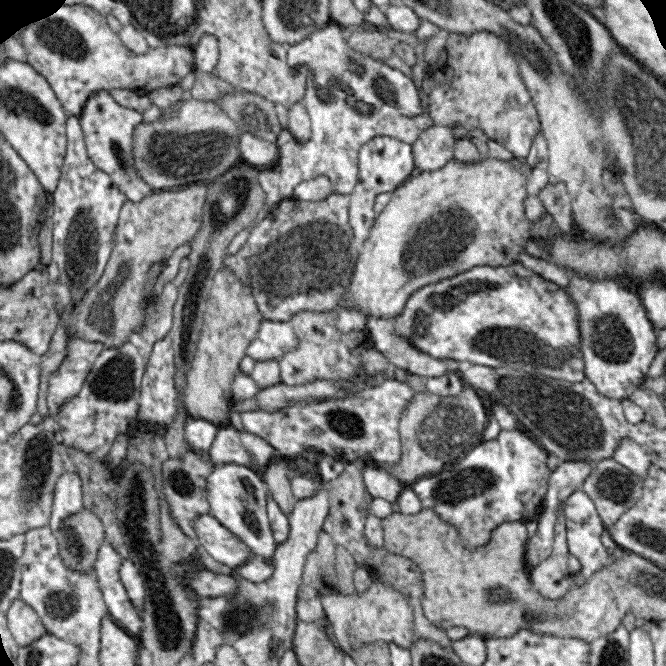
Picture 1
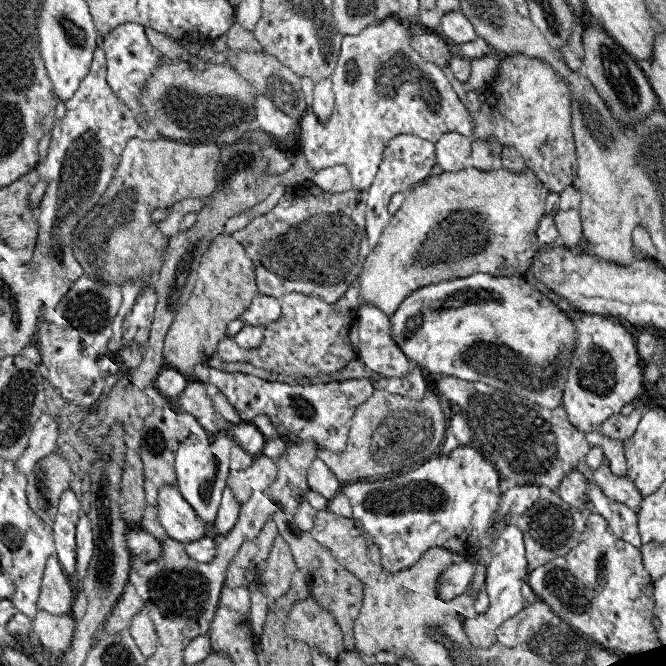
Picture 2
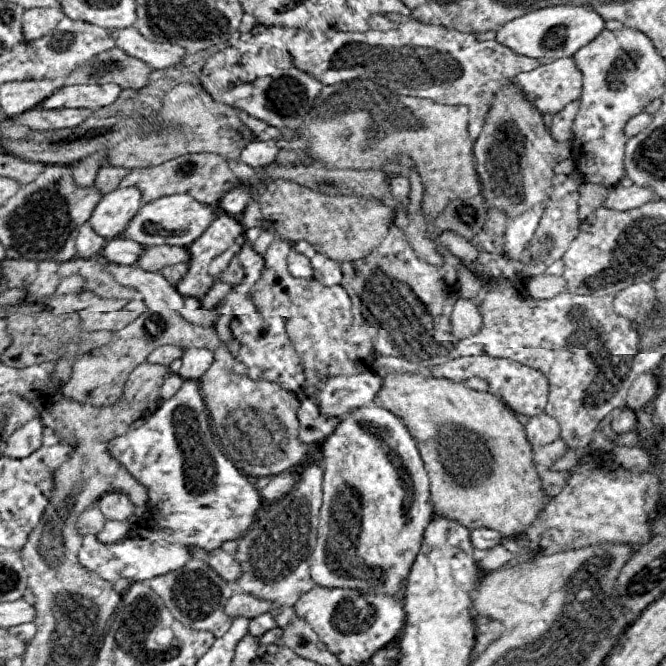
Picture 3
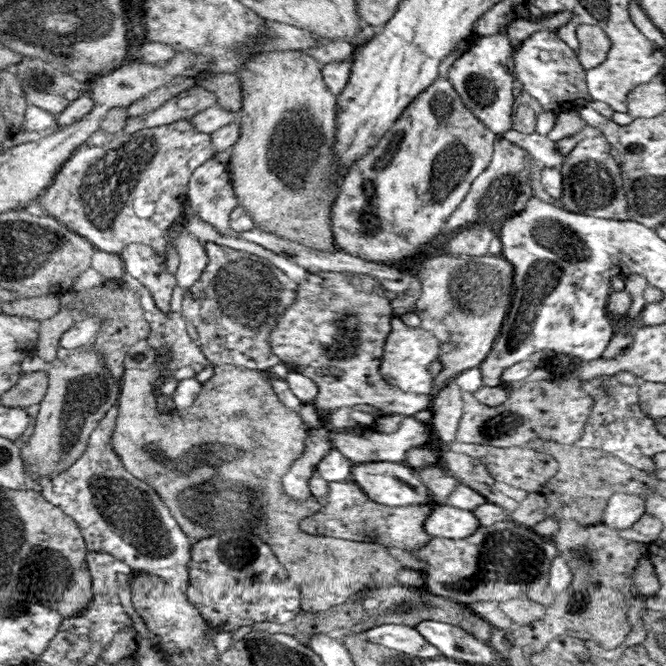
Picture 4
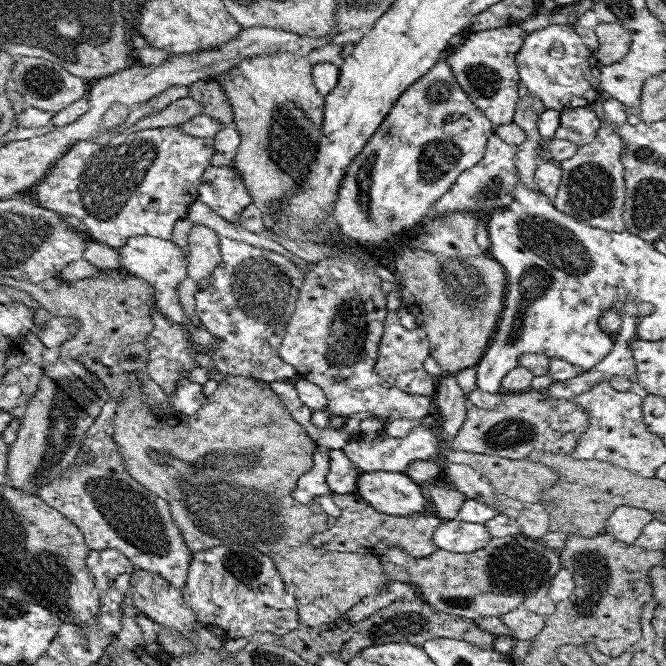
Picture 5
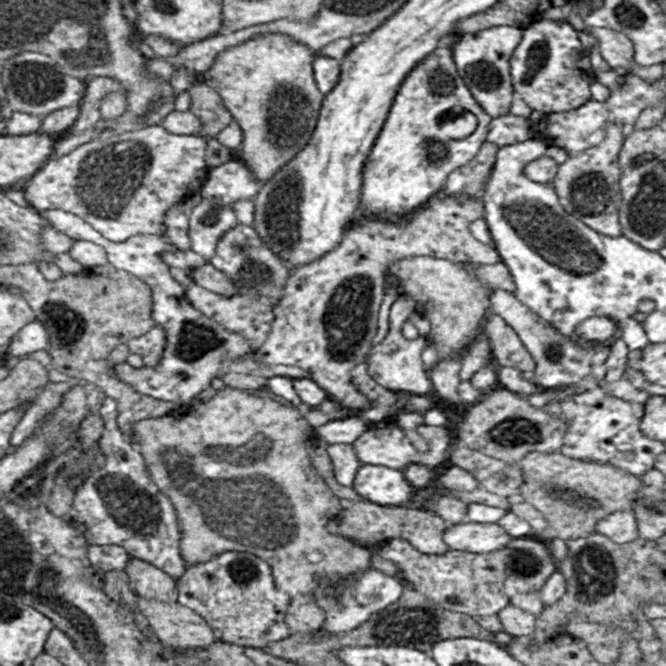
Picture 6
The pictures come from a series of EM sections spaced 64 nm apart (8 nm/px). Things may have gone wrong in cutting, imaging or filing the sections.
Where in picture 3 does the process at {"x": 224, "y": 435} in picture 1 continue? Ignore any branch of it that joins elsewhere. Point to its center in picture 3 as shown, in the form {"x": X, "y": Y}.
{"x": 220, "y": 235}

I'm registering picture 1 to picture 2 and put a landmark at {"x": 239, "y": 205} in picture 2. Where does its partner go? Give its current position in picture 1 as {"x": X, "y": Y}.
{"x": 230, "y": 230}

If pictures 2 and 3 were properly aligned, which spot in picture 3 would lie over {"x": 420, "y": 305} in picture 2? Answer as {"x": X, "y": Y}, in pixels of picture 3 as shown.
{"x": 385, "y": 425}

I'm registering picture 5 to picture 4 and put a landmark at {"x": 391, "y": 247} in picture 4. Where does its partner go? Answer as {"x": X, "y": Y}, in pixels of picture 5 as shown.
{"x": 381, "y": 237}

